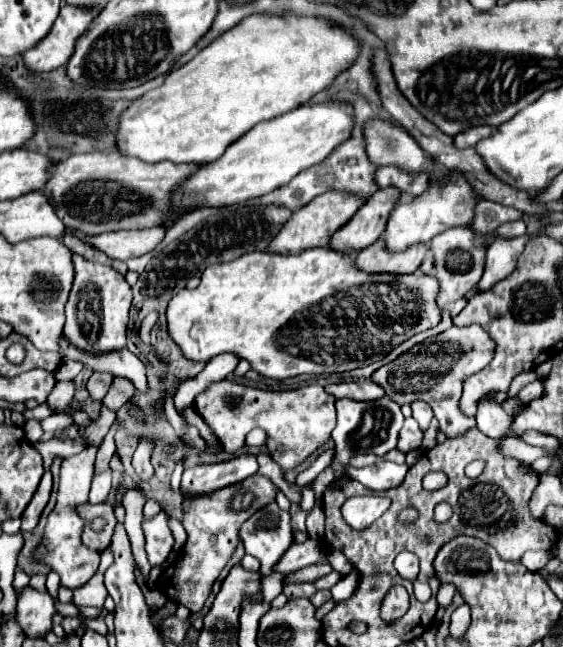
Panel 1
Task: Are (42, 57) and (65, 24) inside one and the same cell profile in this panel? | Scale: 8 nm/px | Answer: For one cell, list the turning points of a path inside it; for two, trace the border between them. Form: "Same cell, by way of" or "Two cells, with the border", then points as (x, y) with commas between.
Same cell, by way of (62, 46)

